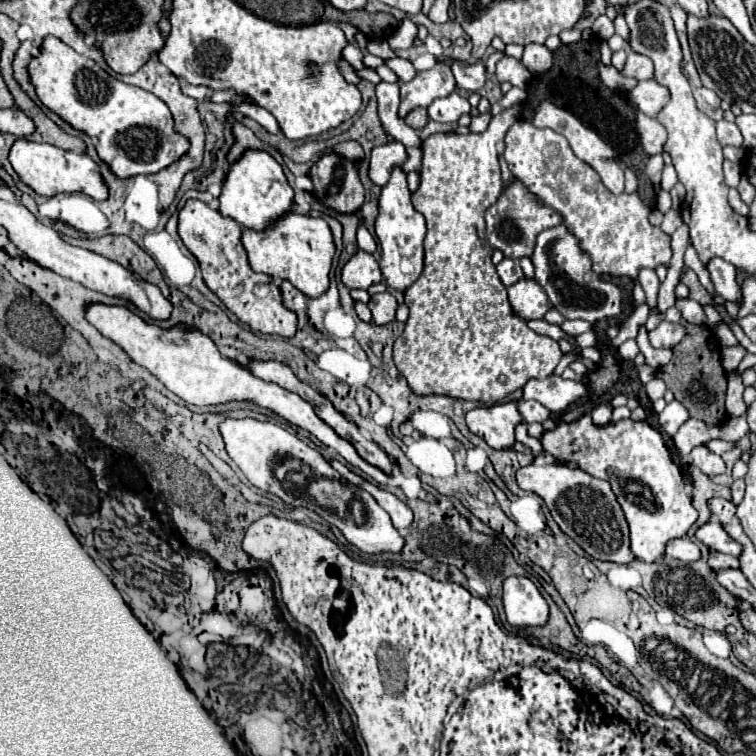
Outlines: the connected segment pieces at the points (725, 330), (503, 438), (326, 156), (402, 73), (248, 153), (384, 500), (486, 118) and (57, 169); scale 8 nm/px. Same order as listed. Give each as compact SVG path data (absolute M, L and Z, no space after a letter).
M724 323L716 325L714 333L716 333L716 337L718 337L718 341L720 341L722 347L734 347L734 345L738 345L738 341L736 341L736 337L734 337L734 333L732 333L732 329L728 325L724 325Z
M514 401L476 407L466 413L470 431L482 437L494 449L508 449L514 445L514 425L522 421Z
M326 151L308 173L314 189L312 195L326 209L354 213L364 203L364 187L352 161L334 151Z
M392 57L392 59L386 59L386 65L400 77L400 81L406 81L412 77L414 69L412 69L412 63L406 61L406 59L398 59L398 57Z
M246 149L240 155L240 159L236 159L230 165L228 177L224 179L224 185L222 185L222 193L218 197L218 201L220 201L218 211L226 217L232 217L242 227L260 231L260 229L266 229L270 225L270 221L274 221L276 217L290 211L292 197L294 197L294 191L288 185L280 163L266 151Z
M332 461L332 467L334 467L346 481L350 481L350 483L362 487L364 491L368 491L368 493L380 503L380 507L390 515L392 525L394 525L396 529L408 529L408 527L410 527L410 523L412 523L412 511L410 511L410 507L408 507L404 501L400 501L396 495L384 491L382 487L378 487L378 485L374 485L374 483L362 479L360 475L352 473L346 465L342 465L342 463L338 463L338 461Z
M490 111L480 113L480 115L474 115L474 117L472 117L472 123L470 123L470 129L472 129L474 133L486 131L486 127L488 127L488 123L490 123L490 117L492 117Z
M16 139L10 149L8 159L14 171L18 173L18 177L22 179L22 183L32 187L38 195L52 197L56 193L84 193L98 201L108 197L108 189L100 177L98 165L84 153L64 151L50 143L34 143L28 139Z

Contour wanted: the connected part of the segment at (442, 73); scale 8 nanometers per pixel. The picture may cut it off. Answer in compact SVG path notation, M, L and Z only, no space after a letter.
M436 63L428 71L416 73L408 83L400 85L400 109L398 115L404 119L416 107L428 107L434 99L446 97L456 89L456 81L446 63Z

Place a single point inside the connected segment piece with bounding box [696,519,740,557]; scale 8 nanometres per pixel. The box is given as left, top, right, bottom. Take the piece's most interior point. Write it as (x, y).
(712, 534)

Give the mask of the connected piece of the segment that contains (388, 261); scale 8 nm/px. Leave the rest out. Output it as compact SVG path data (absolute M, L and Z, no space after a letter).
M394 167L390 181L382 187L382 193L378 199L376 235L382 247L382 257L380 257L382 275L390 287L404 291L422 273L422 263L424 263L422 241L426 235L426 223L424 223L424 215L416 211L410 201L410 189L408 189L406 173L402 171L402 167Z

